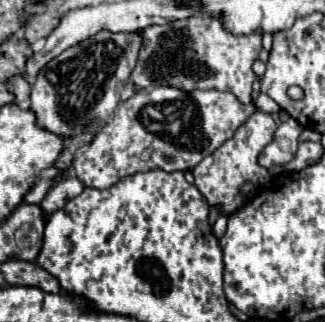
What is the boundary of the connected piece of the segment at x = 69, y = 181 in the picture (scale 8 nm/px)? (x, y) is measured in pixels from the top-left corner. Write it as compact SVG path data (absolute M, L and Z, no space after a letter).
M66 175L62 177L60 181L56 181L50 191L46 193L44 201L40 203L40 209L42 209L42 217L48 219L54 211L58 211L60 207L64 207L64 203L68 203L68 199L80 195L80 191L84 189L84 185L74 177L74 175Z

